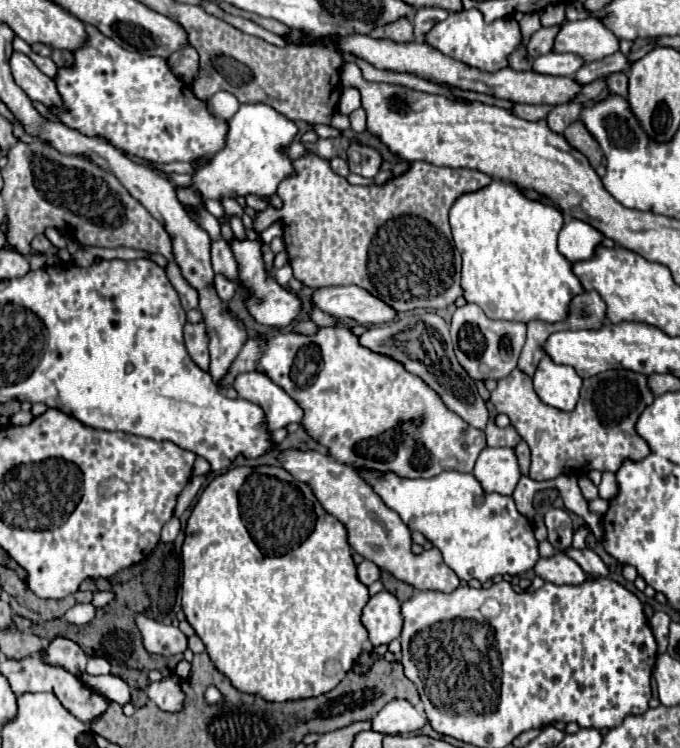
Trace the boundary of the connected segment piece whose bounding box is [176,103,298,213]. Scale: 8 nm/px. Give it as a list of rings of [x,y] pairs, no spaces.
[[[242,103],[238,113],[228,119],[226,143],[220,151],[210,155],[204,165],[200,165],[190,177],[190,187],[178,187],[176,195],[184,207],[190,207],[192,213],[204,209],[208,199],[238,199],[246,195],[256,197],[272,197],[276,187],[290,175],[296,175],[292,159],[284,153],[284,149],[298,135],[298,125],[272,109],[266,103]]]

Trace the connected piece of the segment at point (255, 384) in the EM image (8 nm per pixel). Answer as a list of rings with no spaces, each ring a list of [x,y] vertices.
[[[258,373],[238,375],[238,379],[234,381],[234,389],[242,399],[262,407],[266,415],[266,429],[270,433],[288,427],[290,423],[302,421],[302,409],[294,403],[294,399],[290,399],[290,395],[286,395],[286,391],[270,383],[266,375]]]

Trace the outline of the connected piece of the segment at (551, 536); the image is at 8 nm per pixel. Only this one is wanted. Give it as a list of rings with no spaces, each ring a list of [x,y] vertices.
[[[548,509],[544,515],[546,527],[548,527],[548,541],[558,553],[564,553],[572,547],[572,519],[564,509]]]

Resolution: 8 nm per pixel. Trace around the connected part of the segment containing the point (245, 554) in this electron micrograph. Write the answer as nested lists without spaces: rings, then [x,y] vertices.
[[[234,467],[224,475],[218,475],[200,495],[200,501],[196,503],[188,525],[186,525],[186,541],[182,547],[184,557],[184,569],[182,569],[181,599],[182,610],[186,615],[186,621],[192,625],[196,635],[204,641],[206,653],[210,655],[214,667],[230,679],[230,683],[248,695],[258,695],[266,701],[298,701],[308,697],[318,697],[328,691],[332,691],[344,675],[352,669],[354,661],[358,659],[362,645],[368,639],[368,631],[360,621],[362,609],[368,603],[368,587],[358,583],[358,575],[354,571],[352,551],[346,543],[346,529],[338,519],[332,515],[326,515],[322,511],[322,505],[318,499],[314,499],[314,493],[306,483],[298,483],[286,469],[282,467],[266,467],[254,469],[254,467]]]

